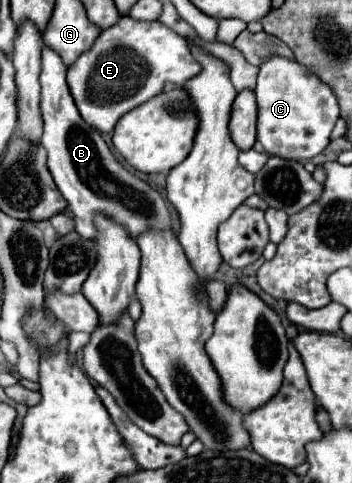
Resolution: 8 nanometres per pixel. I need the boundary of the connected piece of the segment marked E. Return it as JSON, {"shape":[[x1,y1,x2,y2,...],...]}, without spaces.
{"shape":[[122,16,118,24,114,24,108,30,102,30,96,38,94,46,84,52,70,68,68,68,68,86,70,94,76,102,76,108,86,124,100,132,112,132,120,116,130,112,132,108,140,106,142,102,150,100,152,96,160,94,164,88,164,82,172,84,186,84,190,78,200,74,200,64,190,52,190,44,186,38,176,34,172,28,168,28,162,22,146,22,146,20,134,20,130,16]]}

